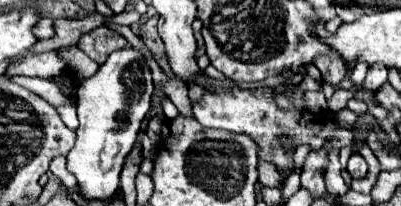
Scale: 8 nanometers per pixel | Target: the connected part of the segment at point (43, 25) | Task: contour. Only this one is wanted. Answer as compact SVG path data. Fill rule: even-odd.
M41 18L35 26L33 26L33 34L43 40L43 38L51 38L53 36L53 20L51 18Z

